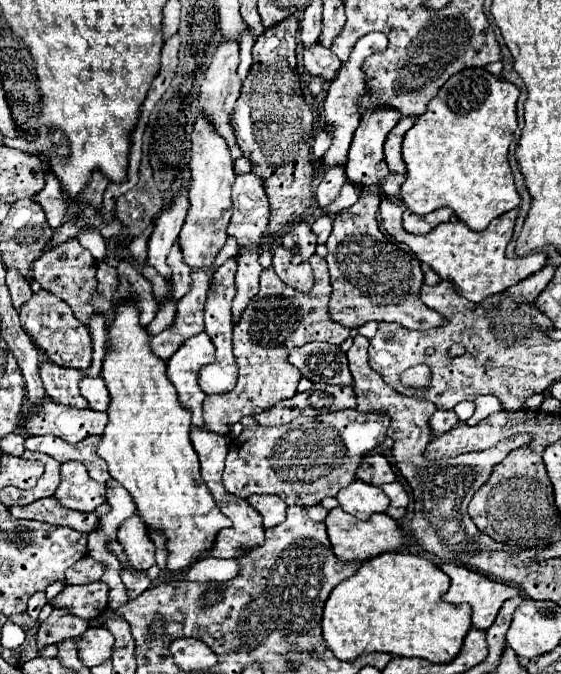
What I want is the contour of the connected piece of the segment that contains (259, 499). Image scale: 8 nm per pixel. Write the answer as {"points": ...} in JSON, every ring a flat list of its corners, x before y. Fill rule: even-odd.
{"points":[[252,495,248,503,264,517,264,527,276,527,286,517,286,503,276,495]]}

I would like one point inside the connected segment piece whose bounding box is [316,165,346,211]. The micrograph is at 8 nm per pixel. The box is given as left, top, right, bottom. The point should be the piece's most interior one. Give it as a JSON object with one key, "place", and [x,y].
{"place":[330,186]}

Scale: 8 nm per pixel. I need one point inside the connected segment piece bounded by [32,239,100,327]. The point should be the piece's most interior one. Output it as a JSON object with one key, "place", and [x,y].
{"place":[68,271]}

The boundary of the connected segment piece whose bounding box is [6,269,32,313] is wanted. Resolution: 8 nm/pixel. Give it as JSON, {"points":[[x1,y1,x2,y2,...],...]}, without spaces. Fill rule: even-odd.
{"points":[[8,269,6,285,8,285,10,297,12,297,12,305,20,313,20,307,24,305,24,301,28,301,32,297,30,285,28,285,28,281,24,277,20,277,20,273,16,269]]}

